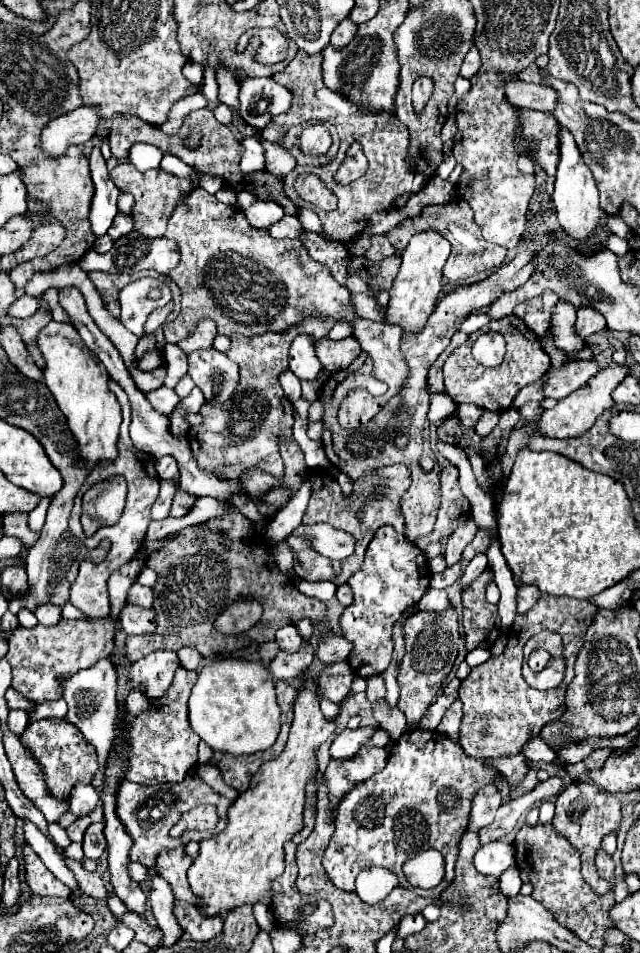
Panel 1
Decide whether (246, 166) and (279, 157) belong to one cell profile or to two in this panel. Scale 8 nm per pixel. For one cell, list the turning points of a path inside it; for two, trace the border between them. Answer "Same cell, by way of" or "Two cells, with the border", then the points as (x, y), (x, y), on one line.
Two cells, with the border (256, 136), (257, 138), (259, 138), (259, 140), (263, 143), (263, 146), (265, 147), (266, 164), (264, 169)

